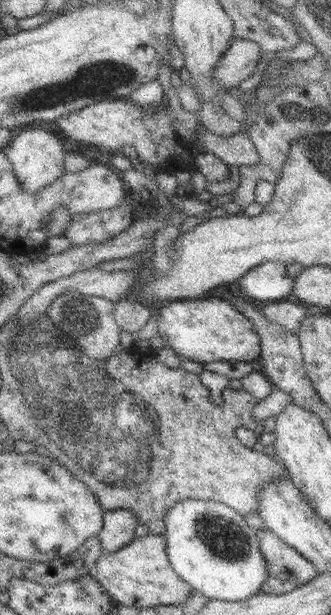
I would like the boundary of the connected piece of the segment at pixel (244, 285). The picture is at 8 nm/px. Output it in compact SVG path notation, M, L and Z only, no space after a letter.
M267 262L244 274L234 288L243 298L249 296L249 298L257 298L257 300L270 302L271 300L286 300L286 297L292 294L294 284L294 278L287 275L287 266L285 264L281 264L281 262Z

